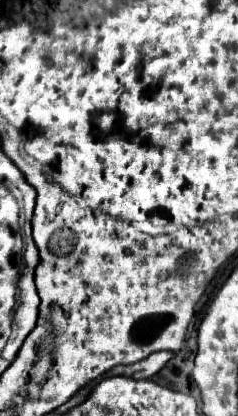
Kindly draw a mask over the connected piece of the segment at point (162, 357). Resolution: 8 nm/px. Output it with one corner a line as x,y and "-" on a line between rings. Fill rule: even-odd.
161,350
161,352
155,352
153,356
141,360
141,362
135,362
135,364
129,364
129,366
123,366
123,376
133,376
133,378
151,378
155,376
171,358
175,356
175,352
169,352
169,350

